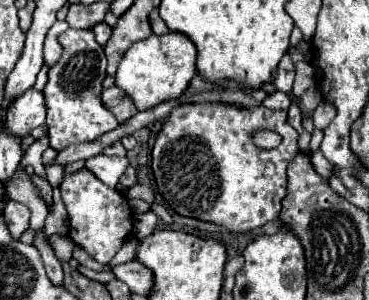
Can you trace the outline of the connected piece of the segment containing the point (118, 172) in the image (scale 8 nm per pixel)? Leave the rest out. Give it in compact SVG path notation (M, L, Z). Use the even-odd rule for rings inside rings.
M100 154L100 156L86 160L86 168L90 168L90 172L94 172L110 188L116 188L120 176L124 174L128 166L130 166L130 160L126 156L118 158L118 156Z

